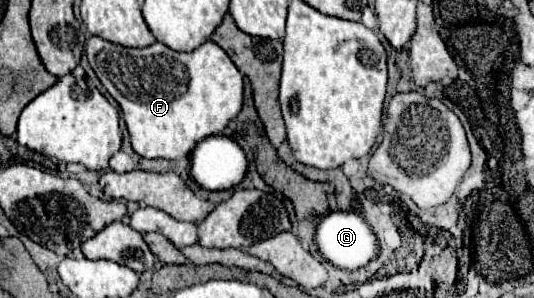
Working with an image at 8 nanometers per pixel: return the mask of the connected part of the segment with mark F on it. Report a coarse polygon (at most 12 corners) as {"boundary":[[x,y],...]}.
{"boundary":[[207,40],[87,56],[141,158],[177,160],[243,106]]}

